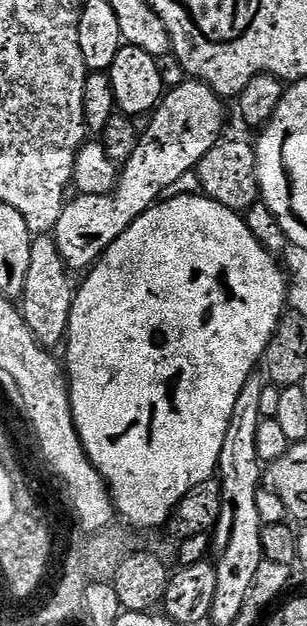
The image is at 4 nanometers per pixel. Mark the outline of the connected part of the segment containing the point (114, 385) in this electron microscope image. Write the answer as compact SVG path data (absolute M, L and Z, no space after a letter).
M201 193L170 198L163 198L149 207L104 252L102 258L85 276L87 279L83 281L82 287L80 283L74 296L74 304L70 310L70 330L64 343L64 363L68 368L74 424L95 472L106 480L117 514L122 514L131 528L165 528L177 503L192 489L196 489L196 485L215 478L236 399L250 375L259 370L269 343L277 331L278 323L288 307L287 272L280 266L279 260L249 231L245 218L239 212L220 205L215 199L207 199Z

